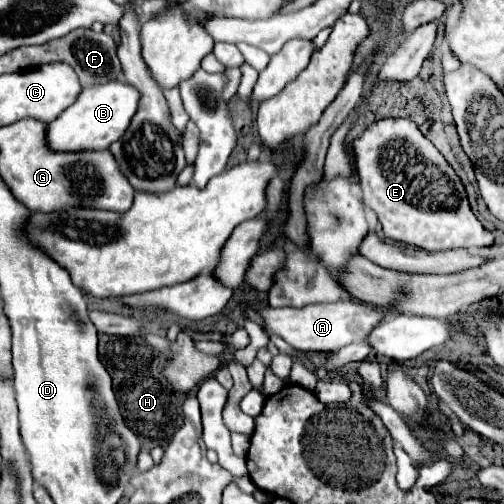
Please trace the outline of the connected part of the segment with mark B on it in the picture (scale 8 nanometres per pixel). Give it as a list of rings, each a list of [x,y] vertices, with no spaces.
[[[120,81],[88,87],[80,93],[74,105],[70,105],[56,121],[48,125],[48,145],[52,151],[100,151],[108,149],[116,139],[124,135],[132,115],[136,113],[140,93],[136,87]]]

